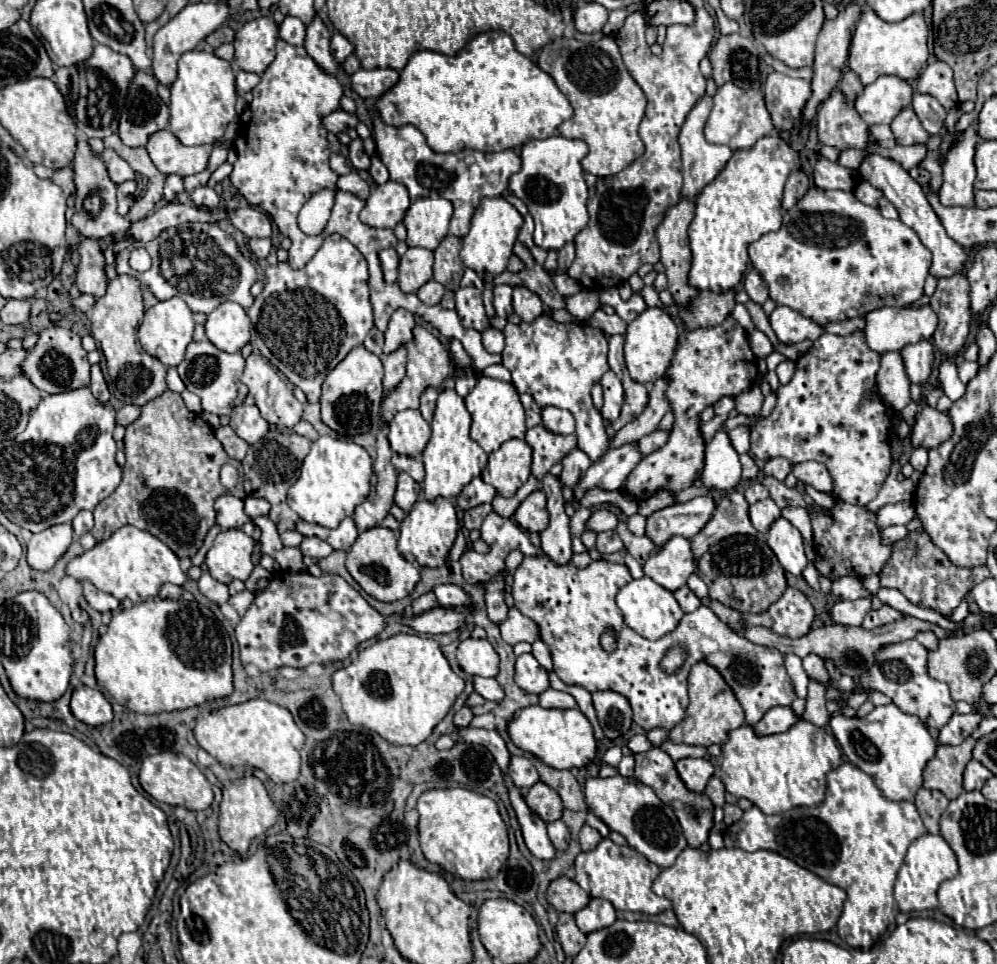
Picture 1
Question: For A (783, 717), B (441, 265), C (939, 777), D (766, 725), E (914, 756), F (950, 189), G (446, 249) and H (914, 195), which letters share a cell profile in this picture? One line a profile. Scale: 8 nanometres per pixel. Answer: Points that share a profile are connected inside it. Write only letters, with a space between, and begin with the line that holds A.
A D
B G
C
E
F
H

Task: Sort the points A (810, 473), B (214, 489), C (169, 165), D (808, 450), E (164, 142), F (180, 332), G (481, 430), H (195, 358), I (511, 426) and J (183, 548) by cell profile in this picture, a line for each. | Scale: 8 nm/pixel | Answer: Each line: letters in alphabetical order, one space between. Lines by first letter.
A
B J
C E
D
F
G I
H

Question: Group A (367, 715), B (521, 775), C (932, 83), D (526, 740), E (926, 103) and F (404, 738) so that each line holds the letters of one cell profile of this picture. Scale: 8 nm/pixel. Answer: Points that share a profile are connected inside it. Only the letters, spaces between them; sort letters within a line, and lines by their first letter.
A F
B
C
D
E

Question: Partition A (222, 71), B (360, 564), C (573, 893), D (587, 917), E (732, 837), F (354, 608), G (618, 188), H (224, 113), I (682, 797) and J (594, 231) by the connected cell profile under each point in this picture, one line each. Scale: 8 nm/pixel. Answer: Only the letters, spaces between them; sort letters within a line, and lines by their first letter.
A H
B
C
D
E
F
G J
I

